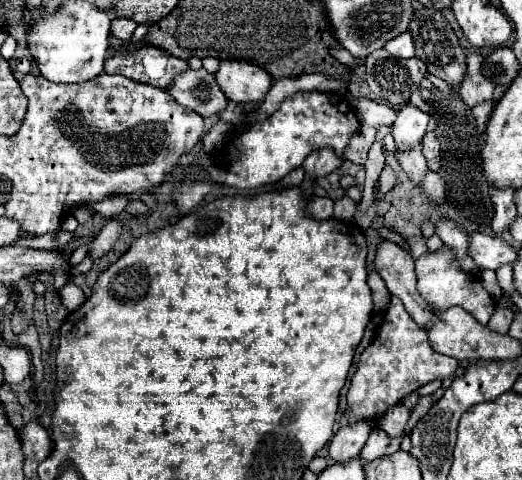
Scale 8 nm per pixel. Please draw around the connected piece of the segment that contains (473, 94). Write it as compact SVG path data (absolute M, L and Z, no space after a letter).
M469 71L469 75L465 77L465 81L459 89L459 95L461 95L463 103L471 109L479 103L493 101L493 85L487 79L483 79L477 71Z

